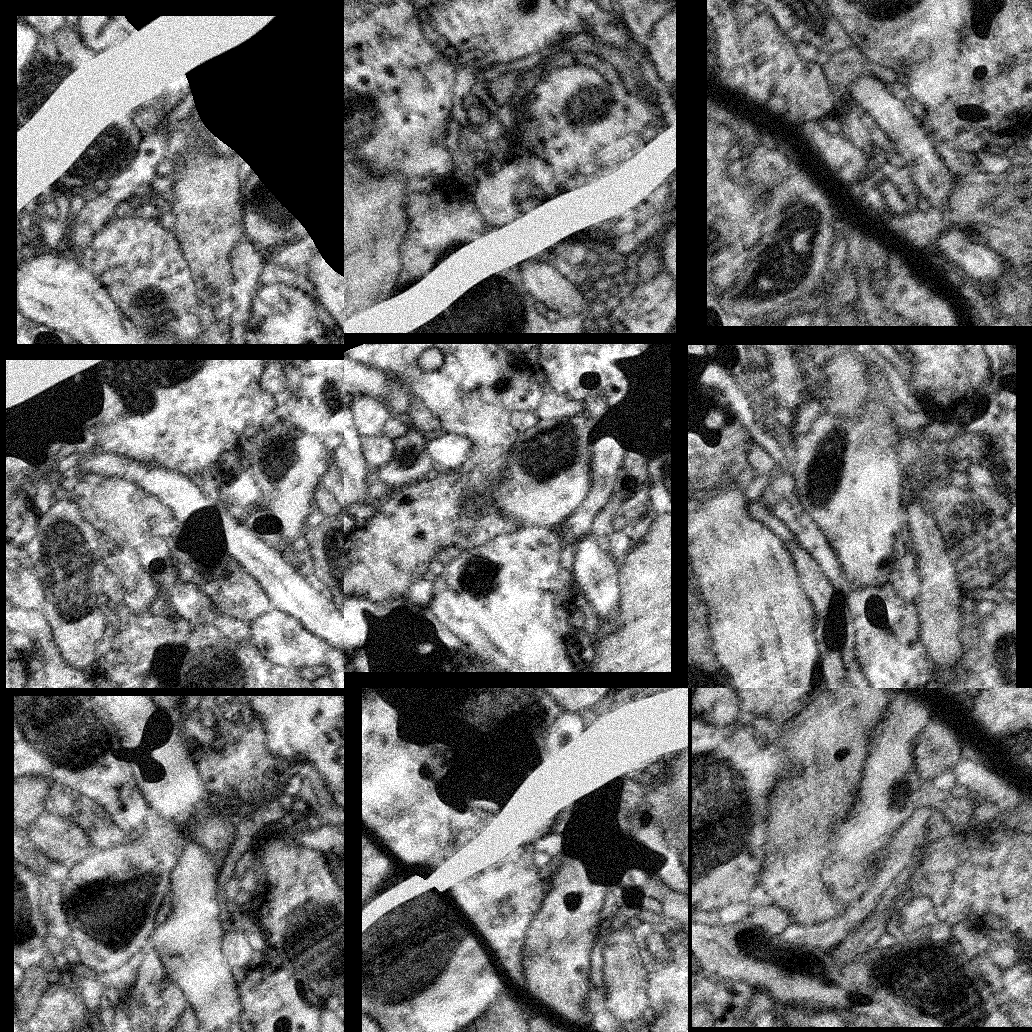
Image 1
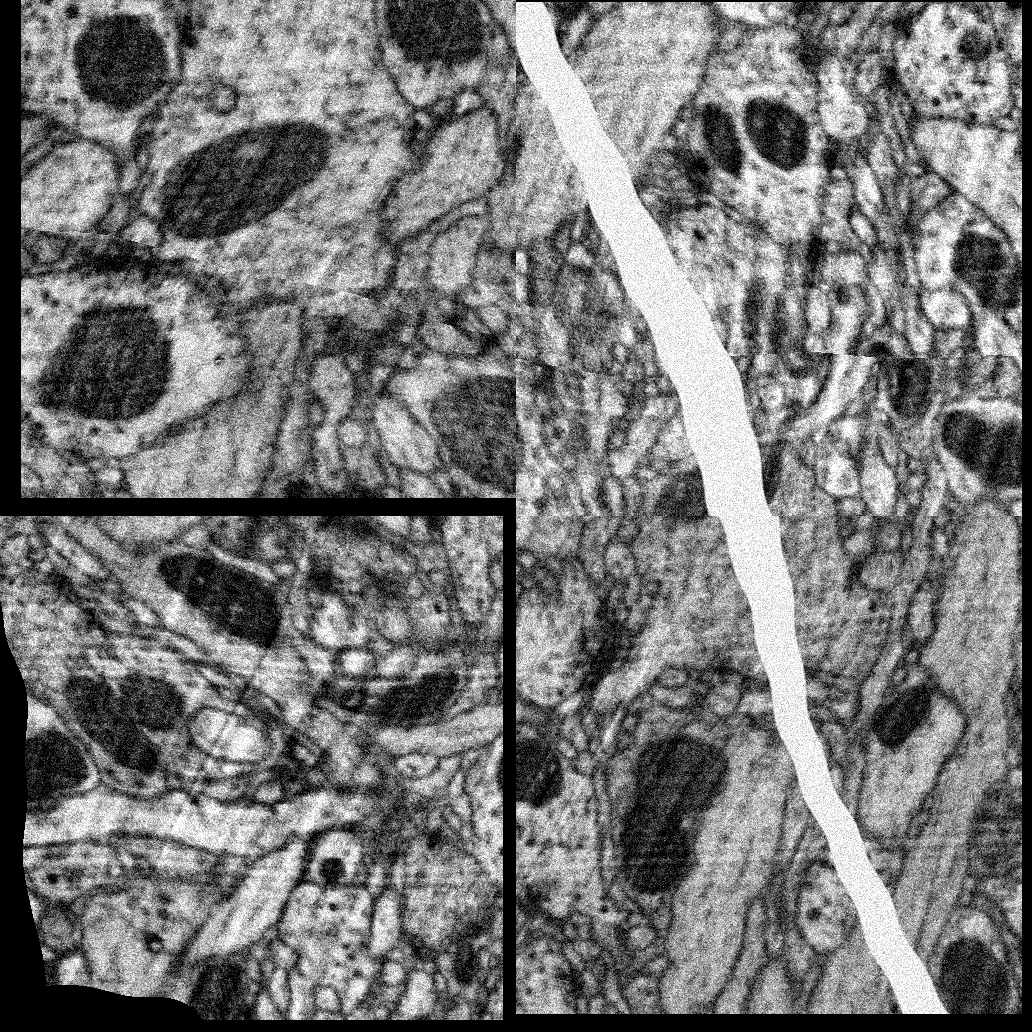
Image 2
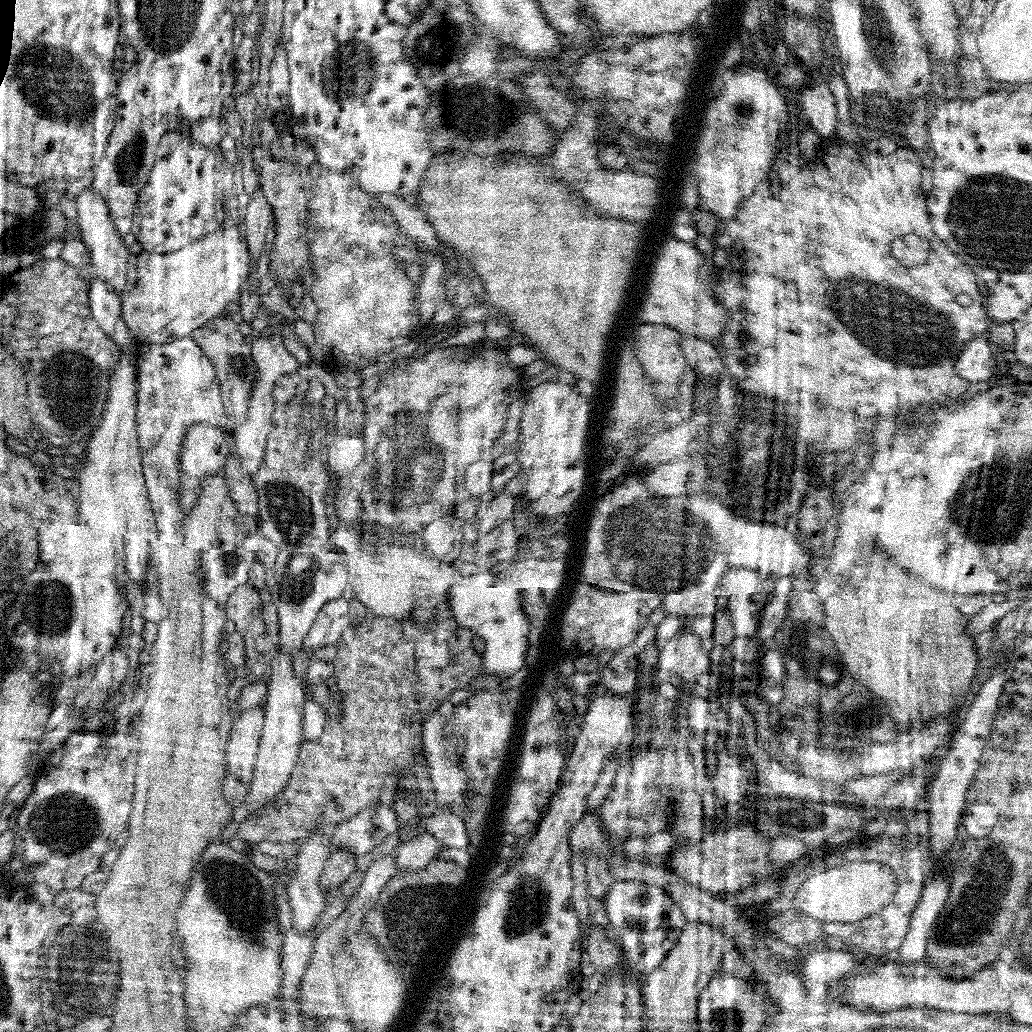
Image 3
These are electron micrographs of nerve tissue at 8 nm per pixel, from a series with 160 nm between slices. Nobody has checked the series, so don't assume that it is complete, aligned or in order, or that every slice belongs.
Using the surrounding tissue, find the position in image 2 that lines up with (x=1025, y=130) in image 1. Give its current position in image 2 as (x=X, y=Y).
(x=719, y=678)

